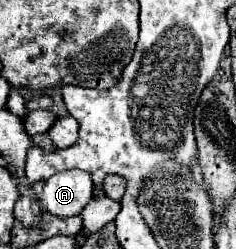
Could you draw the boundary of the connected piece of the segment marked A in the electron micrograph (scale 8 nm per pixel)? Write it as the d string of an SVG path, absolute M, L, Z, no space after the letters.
M65 170L53 174L41 190L41 204L57 218L69 218L81 214L85 204L93 196L91 176L83 170Z

